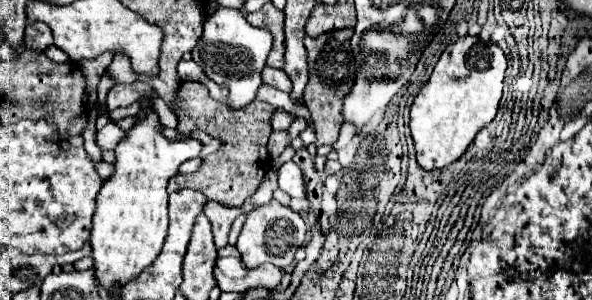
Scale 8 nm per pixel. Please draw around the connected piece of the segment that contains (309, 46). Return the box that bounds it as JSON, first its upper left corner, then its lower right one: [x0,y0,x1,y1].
[304,28,356,144]

